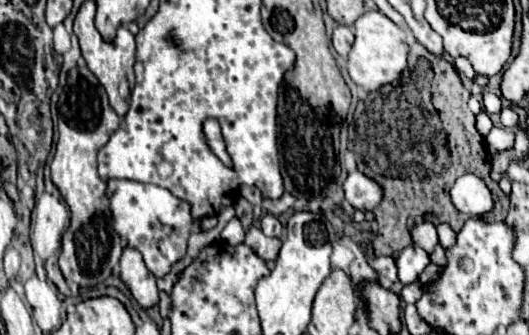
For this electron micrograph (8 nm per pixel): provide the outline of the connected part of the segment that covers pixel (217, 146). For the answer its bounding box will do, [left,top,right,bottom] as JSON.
[203,119,232,167]

